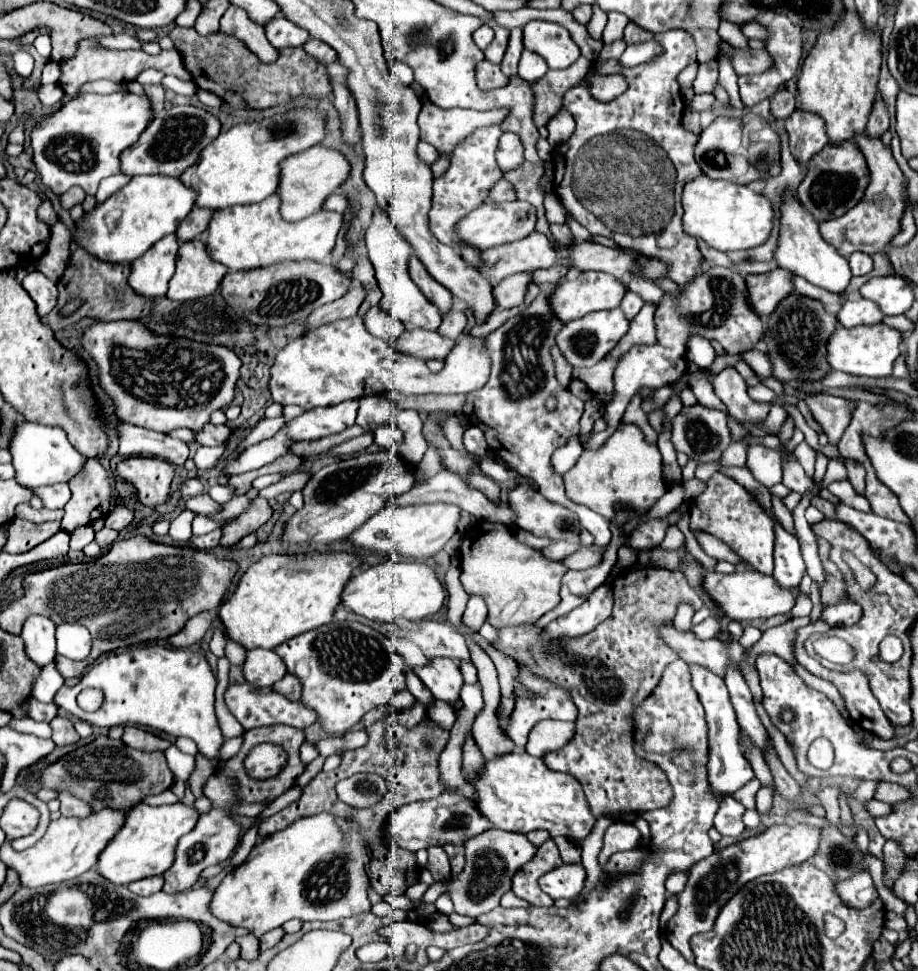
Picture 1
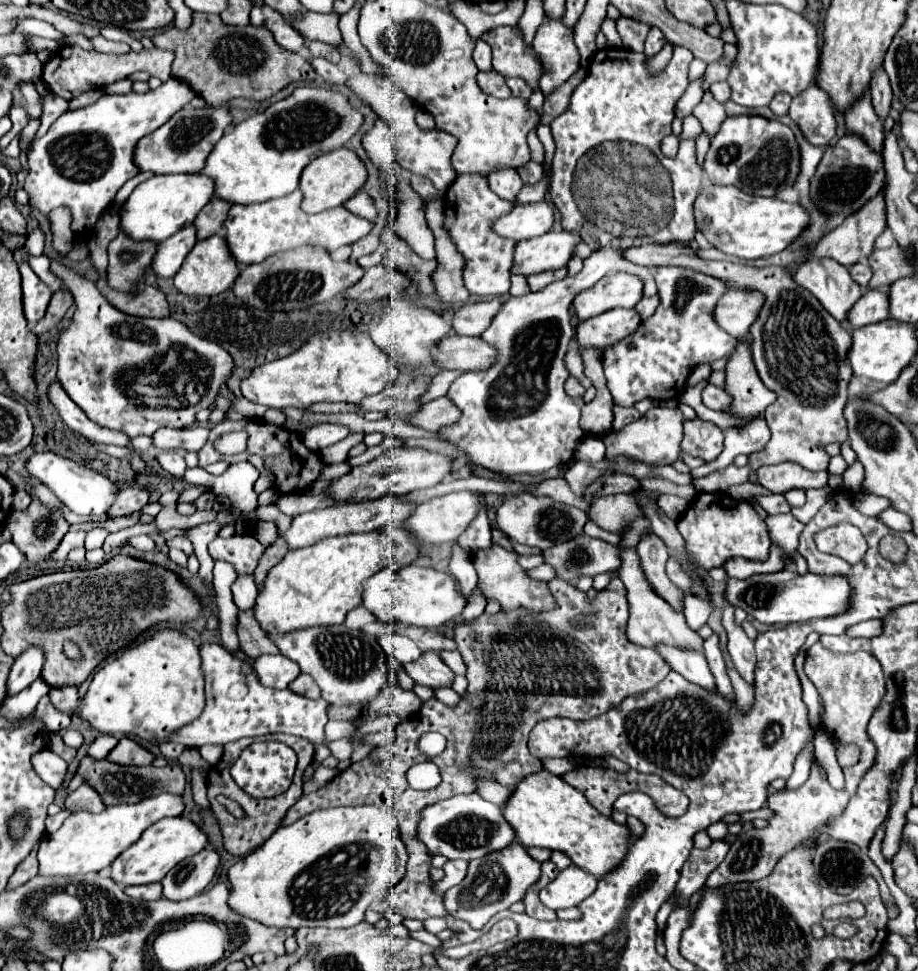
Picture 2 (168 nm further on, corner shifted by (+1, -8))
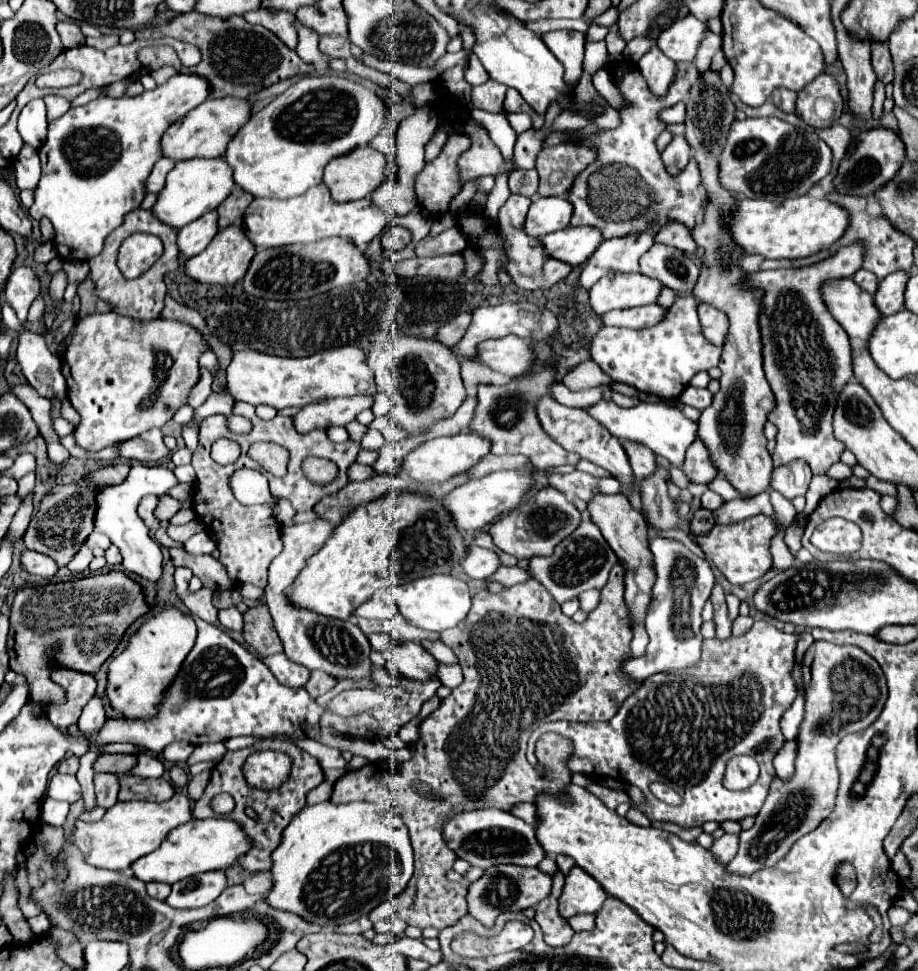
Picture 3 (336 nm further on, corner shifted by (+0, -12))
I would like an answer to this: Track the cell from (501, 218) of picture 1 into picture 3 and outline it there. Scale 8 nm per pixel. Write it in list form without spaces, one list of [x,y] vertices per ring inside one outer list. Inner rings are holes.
[[[541,197],[529,207],[525,231],[535,237],[565,229],[571,221],[573,205],[563,197]]]

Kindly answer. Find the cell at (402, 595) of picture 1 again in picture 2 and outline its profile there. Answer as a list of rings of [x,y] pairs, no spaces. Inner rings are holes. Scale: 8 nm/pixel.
[[[404,567],[400,571],[382,569],[364,583],[362,605],[382,623],[392,625],[414,625],[436,629],[450,619],[458,617],[466,605],[464,597],[456,589],[456,581],[442,571],[430,567]]]

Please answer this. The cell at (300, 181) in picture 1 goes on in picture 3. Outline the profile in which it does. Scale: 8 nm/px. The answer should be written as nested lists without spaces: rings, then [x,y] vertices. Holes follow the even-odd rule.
[[[359,147],[347,155],[331,159],[331,163],[325,167],[323,183],[327,183],[327,187],[331,189],[331,195],[335,201],[339,201],[339,203],[357,201],[357,199],[371,195],[383,181],[393,179],[395,173],[397,173],[397,163],[387,159],[387,155],[383,155],[381,151],[377,151],[373,147]]]

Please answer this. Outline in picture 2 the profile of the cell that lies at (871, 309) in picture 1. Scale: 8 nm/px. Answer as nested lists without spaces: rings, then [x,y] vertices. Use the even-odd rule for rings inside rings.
[[[866,291],[856,301],[856,305],[850,309],[850,313],[846,317],[846,323],[852,329],[858,329],[858,327],[864,327],[864,325],[870,325],[870,323],[880,323],[880,321],[884,321],[888,317],[890,315],[888,315],[886,293],[882,293],[882,291]]]

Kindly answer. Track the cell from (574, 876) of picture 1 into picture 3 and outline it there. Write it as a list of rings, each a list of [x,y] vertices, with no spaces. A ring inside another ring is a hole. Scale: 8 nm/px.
[[[573,867],[565,877],[559,911],[565,919],[577,913],[597,913],[607,899],[605,889],[581,867]]]

